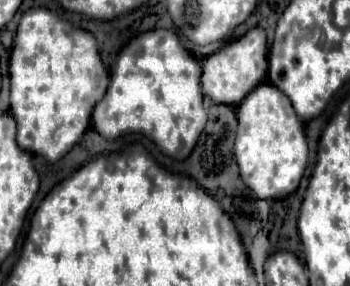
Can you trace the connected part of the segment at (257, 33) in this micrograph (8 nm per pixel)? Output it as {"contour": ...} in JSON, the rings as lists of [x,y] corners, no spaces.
{"contour":[[[252,27],[246,35],[236,41],[226,43],[220,51],[200,59],[202,63],[202,89],[216,103],[238,105],[252,87],[266,79],[268,57],[266,57],[266,31],[262,27]]]}

